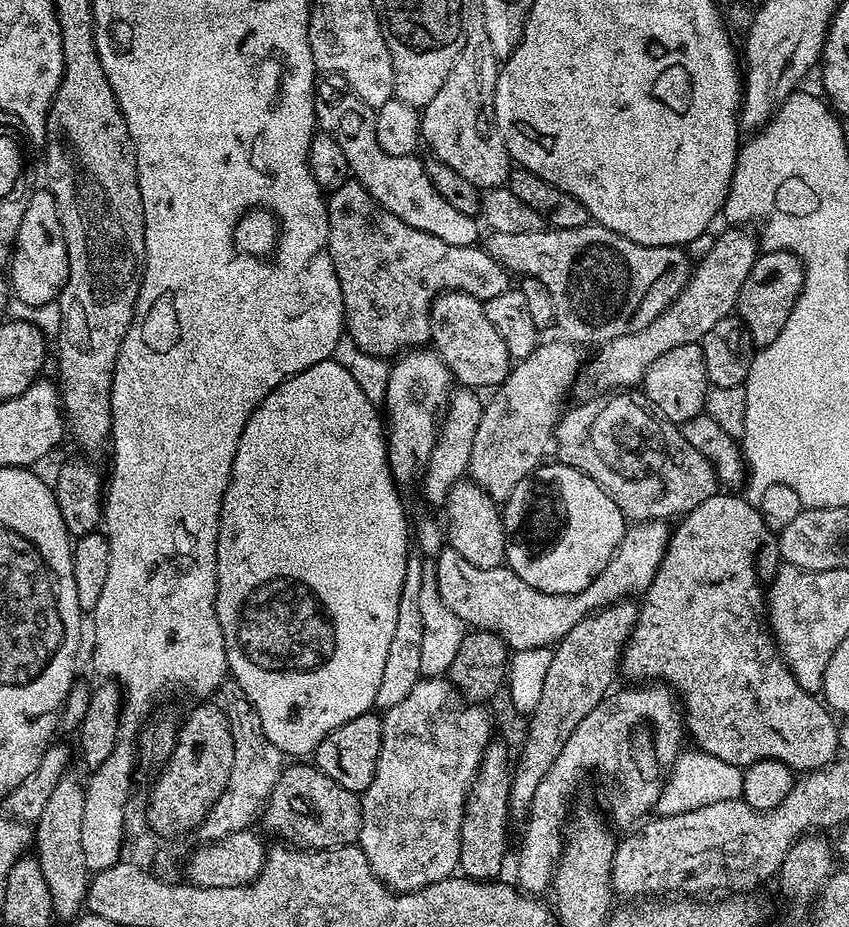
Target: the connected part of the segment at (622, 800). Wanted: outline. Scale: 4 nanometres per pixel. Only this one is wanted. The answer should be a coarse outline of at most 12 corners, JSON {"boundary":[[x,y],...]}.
{"boundary":[[667,686],[609,691],[546,770],[515,883],[551,889],[568,799],[596,772],[617,829],[655,809],[685,747]]}

